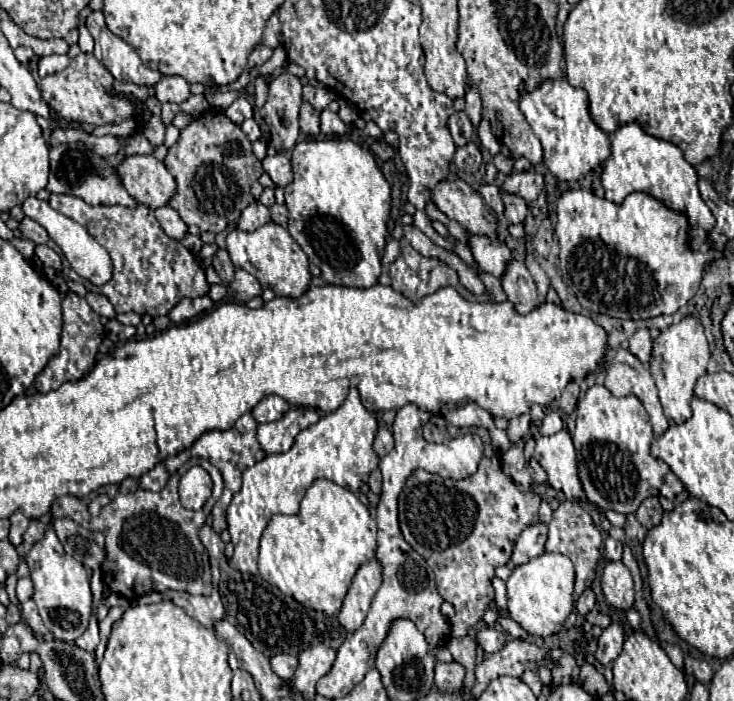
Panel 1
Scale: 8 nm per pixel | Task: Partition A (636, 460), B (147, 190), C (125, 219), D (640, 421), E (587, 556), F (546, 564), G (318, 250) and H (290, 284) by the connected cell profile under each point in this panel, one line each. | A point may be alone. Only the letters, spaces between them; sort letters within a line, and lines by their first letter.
A D
B
C
E
F
G
H

